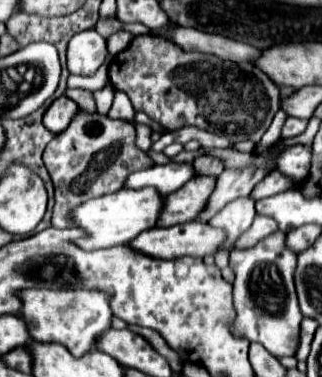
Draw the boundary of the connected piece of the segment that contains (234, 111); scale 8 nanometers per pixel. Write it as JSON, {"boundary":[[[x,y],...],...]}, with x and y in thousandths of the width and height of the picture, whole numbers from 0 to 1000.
{"boundary":[[[484,93],[416,98],[379,141],[354,146],[335,204],[404,257],[422,294],[447,294],[528,353],[602,332],[720,374],[807,374],[870,284],[863,225],[845,225],[801,178],[571,135]]]}

